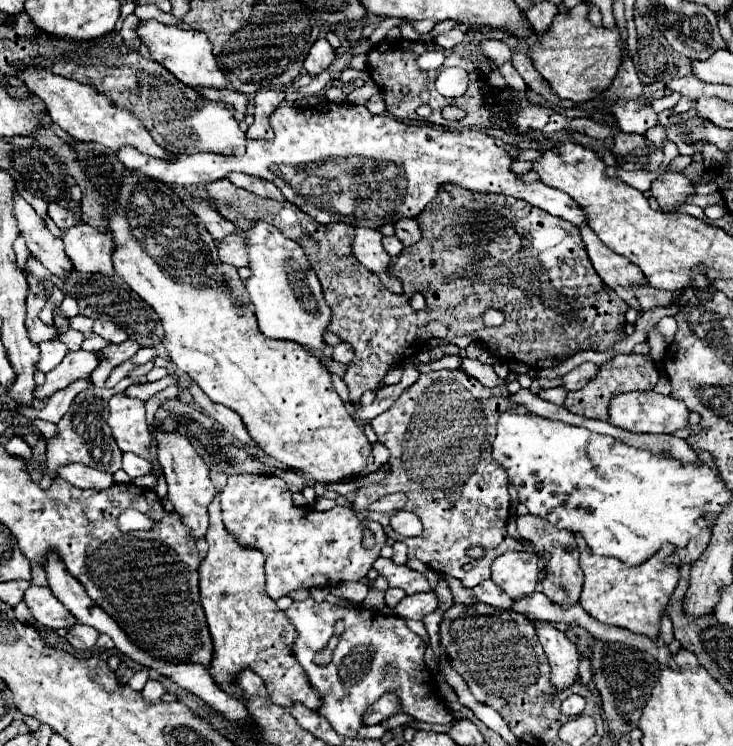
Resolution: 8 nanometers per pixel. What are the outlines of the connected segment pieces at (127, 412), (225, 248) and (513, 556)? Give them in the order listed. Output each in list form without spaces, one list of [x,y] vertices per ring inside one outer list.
[[[116,394],[110,398],[110,418],[108,424],[122,452],[134,452],[148,458],[152,436],[146,424],[144,402],[130,398],[126,394]]]
[[[232,234],[224,238],[224,242],[218,244],[218,254],[220,262],[232,264],[232,266],[248,266],[248,252],[246,252],[246,242],[242,234]]]
[[[504,552],[492,564],[492,582],[512,600],[520,600],[534,594],[538,572],[538,556],[534,552]]]

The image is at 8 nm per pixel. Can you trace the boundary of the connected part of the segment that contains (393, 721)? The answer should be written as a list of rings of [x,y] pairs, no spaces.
[[[398,712],[398,714],[390,716],[386,722],[382,722],[382,726],[384,726],[386,730],[394,730],[394,728],[398,728],[398,726],[402,726],[402,724],[408,724],[408,722],[412,722],[412,718],[410,718],[408,714]]]

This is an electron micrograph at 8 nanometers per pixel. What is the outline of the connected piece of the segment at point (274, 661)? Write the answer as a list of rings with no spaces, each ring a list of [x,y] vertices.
[[[218,494],[210,508],[210,528],[206,534],[206,542],[210,546],[206,560],[200,564],[200,598],[202,608],[206,612],[206,624],[212,636],[214,656],[208,666],[212,678],[222,686],[224,692],[232,696],[240,696],[240,688],[234,686],[234,678],[250,668],[258,676],[264,678],[266,688],[274,704],[284,708],[292,708],[292,704],[302,702],[304,706],[318,710],[322,704],[316,696],[318,692],[308,682],[306,672],[292,656],[292,644],[296,640],[296,630],[286,618],[276,602],[264,590],[264,554],[254,548],[240,546],[224,528],[220,516],[220,498]]]

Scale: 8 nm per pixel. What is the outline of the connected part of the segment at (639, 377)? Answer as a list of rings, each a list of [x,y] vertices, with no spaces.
[[[624,354],[624,356],[614,356],[610,362],[602,364],[600,374],[588,382],[588,386],[584,386],[582,390],[572,392],[572,396],[568,396],[568,410],[572,410],[574,414],[582,414],[586,418],[596,418],[596,420],[606,420],[608,418],[608,402],[612,400],[612,396],[618,396],[622,392],[630,392],[630,390],[652,390],[658,382],[658,370],[656,364],[650,356],[638,356],[638,354]]]

